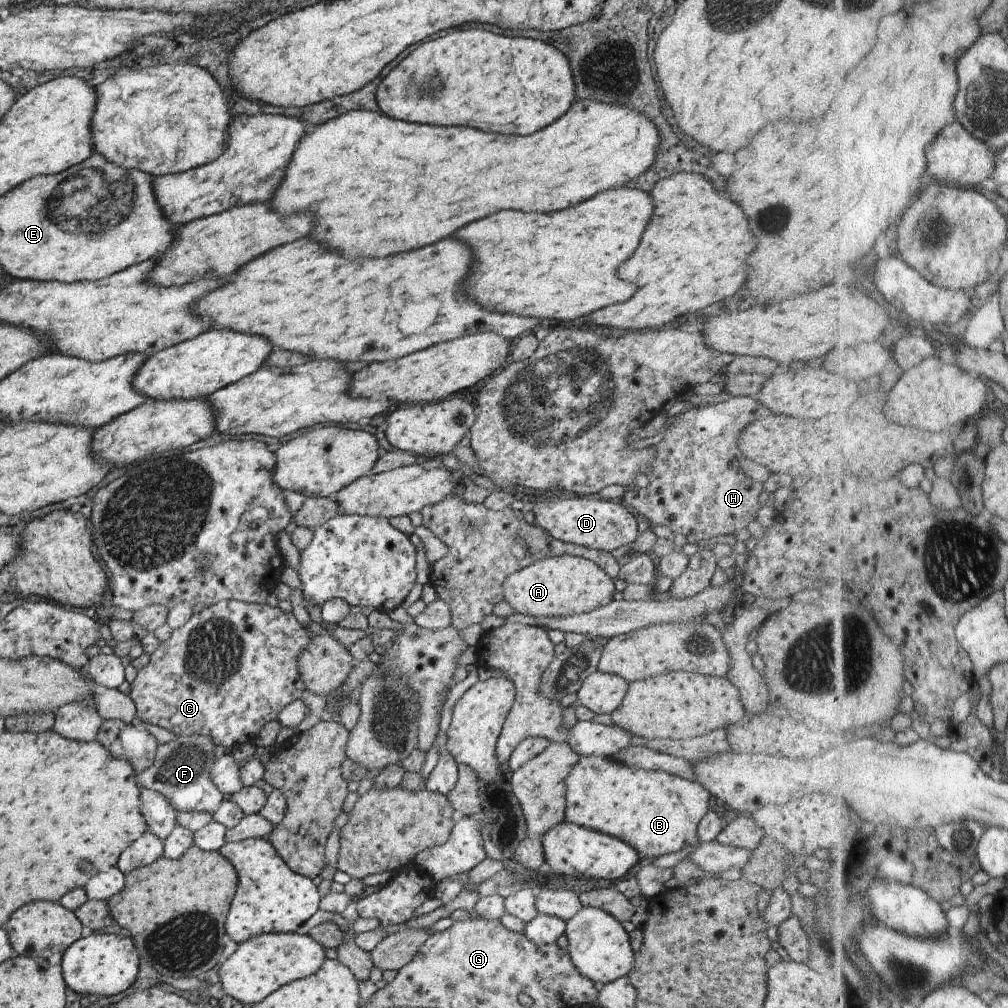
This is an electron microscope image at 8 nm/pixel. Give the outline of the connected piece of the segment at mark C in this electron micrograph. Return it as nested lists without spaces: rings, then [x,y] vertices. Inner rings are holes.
[[[235,599],[217,601],[215,604],[203,607],[197,614],[192,614],[191,618],[179,628],[172,629],[169,638],[161,641],[157,649],[149,655],[149,661],[141,669],[136,670],[135,678],[130,683],[128,690],[129,698],[134,702],[136,716],[141,722],[155,724],[165,728],[176,735],[203,735],[217,746],[229,748],[234,745],[251,742],[255,738],[258,730],[270,720],[277,720],[277,713],[293,700],[299,699],[303,692],[304,684],[298,675],[296,658],[299,651],[305,648],[310,641],[309,631],[303,628],[296,616],[291,613],[284,613],[277,607],[271,607],[265,603],[244,603]]]

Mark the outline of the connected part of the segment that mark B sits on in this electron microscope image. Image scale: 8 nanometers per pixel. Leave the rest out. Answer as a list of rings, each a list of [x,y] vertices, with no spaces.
[[[609,757],[578,758],[564,785],[564,821],[621,839],[646,861],[699,842],[697,823],[709,808],[709,794],[699,783],[666,772],[628,767]]]

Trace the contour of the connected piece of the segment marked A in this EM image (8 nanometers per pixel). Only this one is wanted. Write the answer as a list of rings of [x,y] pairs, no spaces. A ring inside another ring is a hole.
[[[563,555],[539,559],[511,573],[503,581],[502,593],[514,612],[536,618],[572,617],[607,604],[612,599],[613,581],[594,562]]]

